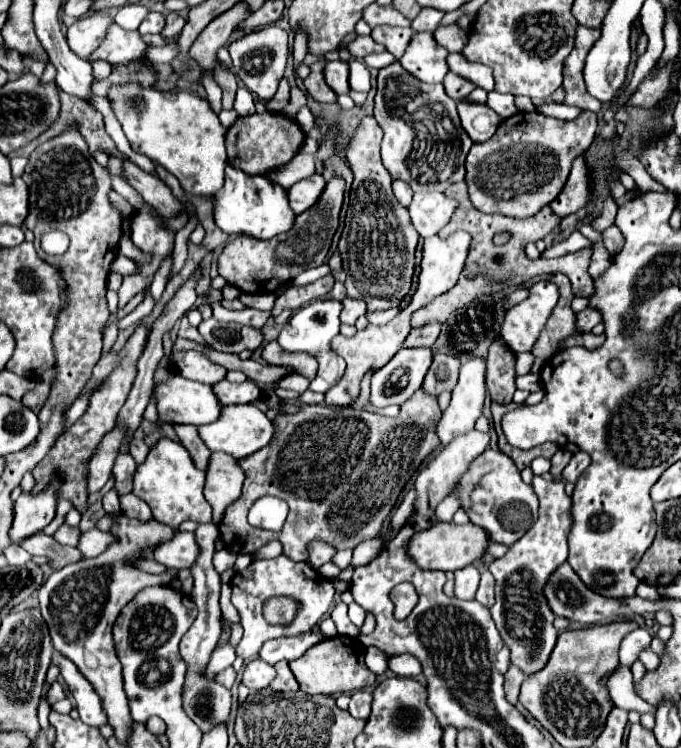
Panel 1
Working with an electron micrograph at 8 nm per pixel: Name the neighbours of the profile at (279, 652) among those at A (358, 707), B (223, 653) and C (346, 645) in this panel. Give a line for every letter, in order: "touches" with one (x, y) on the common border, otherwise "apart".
A: apart
B: apart
C: touches (306, 650)

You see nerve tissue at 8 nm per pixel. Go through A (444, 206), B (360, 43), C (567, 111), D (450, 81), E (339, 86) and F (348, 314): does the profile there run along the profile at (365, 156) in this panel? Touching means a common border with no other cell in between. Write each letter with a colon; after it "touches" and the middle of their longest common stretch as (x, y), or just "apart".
A: touches (412, 222)
B: apart
C: apart
D: apart
E: apart
F: touches (361, 299)

